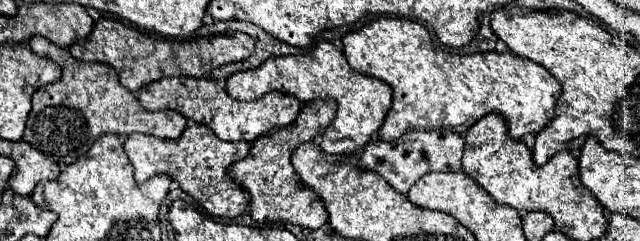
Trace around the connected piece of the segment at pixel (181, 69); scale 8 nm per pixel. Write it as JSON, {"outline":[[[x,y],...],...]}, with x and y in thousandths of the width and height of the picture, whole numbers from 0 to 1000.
{"outline":[[[158,75],[145,133],[130,166],[120,166],[108,191],[114,241],[127,257],[158,257],[180,282],[186,307],[189,349],[205,373],[208,390],[217,382],[223,357],[270,315],[298,315],[298,324],[327,324],[330,299],[342,274],[373,257],[389,241],[398,216],[398,166],[386,141],[364,133],[348,149],[323,149],[323,158],[302,158],[302,166],[258,166],[233,149],[202,100],[186,83]]]}

